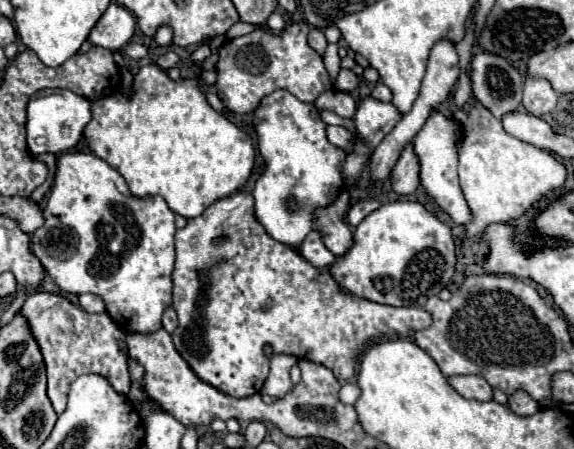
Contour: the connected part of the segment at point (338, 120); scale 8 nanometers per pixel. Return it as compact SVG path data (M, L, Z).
M319 110L319 116L321 116L321 120L323 120L325 124L339 124L339 126L345 126L345 128L349 128L349 130L353 132L353 122L351 122L351 120L345 120L345 118L341 118L341 116L337 116L335 112Z

